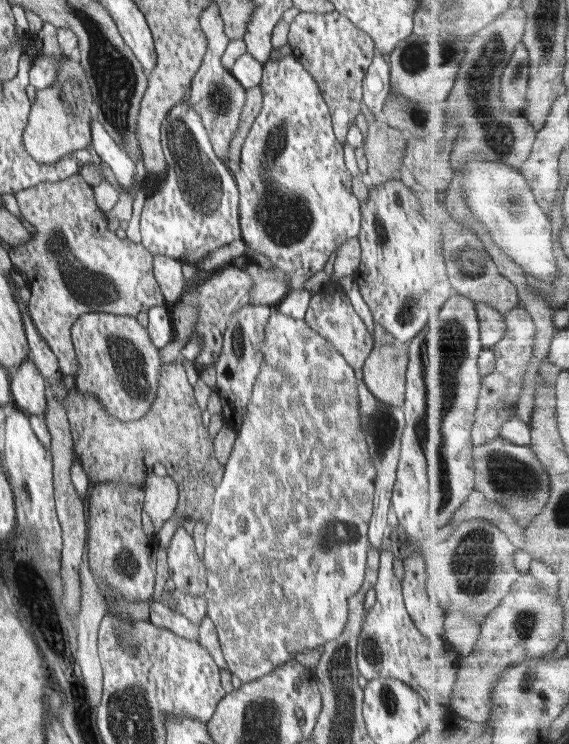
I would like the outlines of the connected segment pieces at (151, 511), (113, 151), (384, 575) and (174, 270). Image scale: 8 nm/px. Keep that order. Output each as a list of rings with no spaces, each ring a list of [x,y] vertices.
[[[148,473],[144,480],[143,510],[148,513],[156,532],[173,516],[178,499],[178,483],[170,475],[157,476]]]
[[[92,112],[91,118],[91,146],[92,151],[110,166],[116,180],[122,189],[130,191],[134,184],[135,162],[125,152],[124,148],[118,147],[113,138],[104,130],[102,123]]]
[[[380,552],[374,592],[377,601],[365,615],[358,642],[358,670],[367,681],[395,679],[413,688],[423,700],[451,706],[454,702],[462,656],[445,637],[427,637],[417,629],[405,609],[401,582],[394,575],[392,552]]]
[[[166,256],[152,257],[154,260],[153,273],[159,284],[163,299],[168,307],[174,307],[185,291],[186,282],[182,276],[182,263],[173,261]]]

